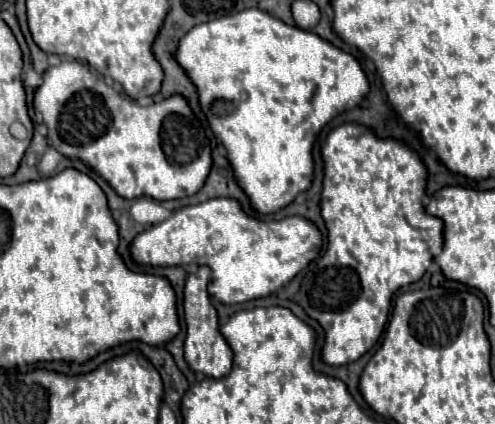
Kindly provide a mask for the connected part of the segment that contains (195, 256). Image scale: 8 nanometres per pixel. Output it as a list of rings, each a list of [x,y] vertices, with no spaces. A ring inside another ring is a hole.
[[[213,198],[175,210],[171,218],[153,224],[131,244],[133,260],[145,266],[209,266],[213,280],[211,298],[223,304],[239,304],[269,296],[289,284],[323,248],[321,230],[303,216],[283,220],[259,220],[247,216],[233,198]]]

